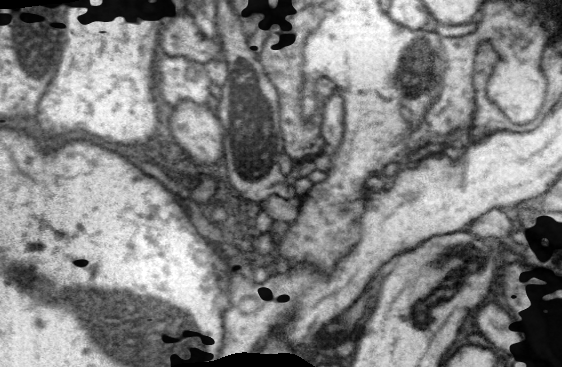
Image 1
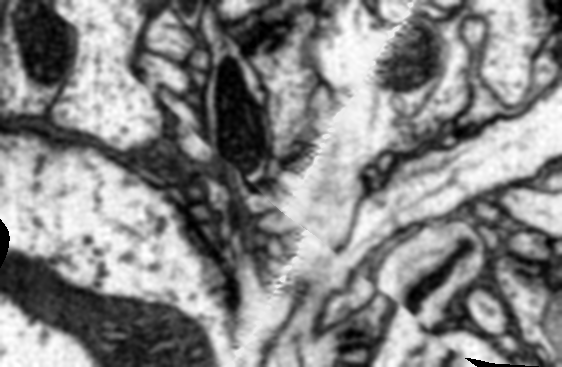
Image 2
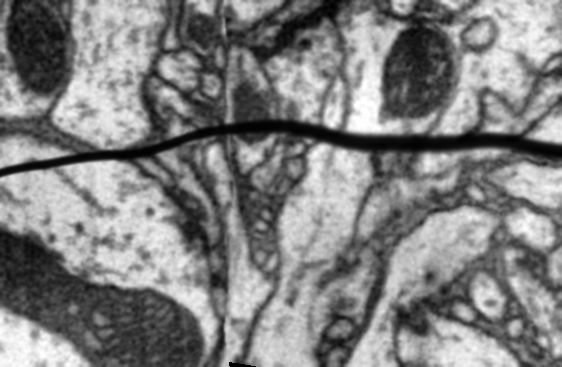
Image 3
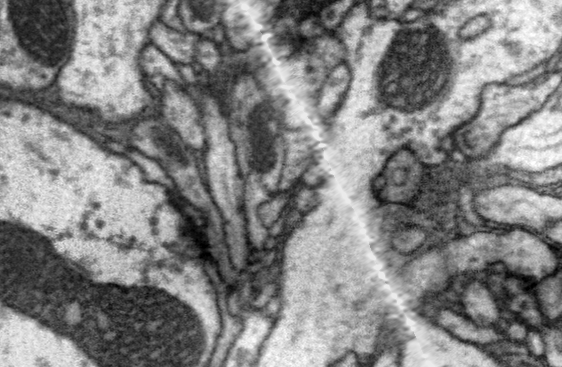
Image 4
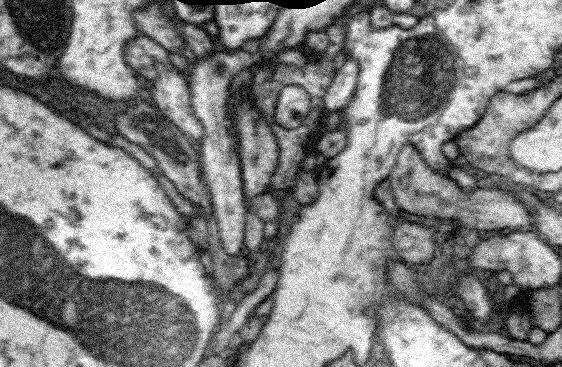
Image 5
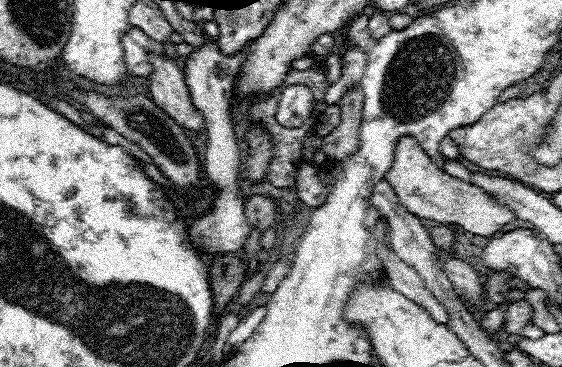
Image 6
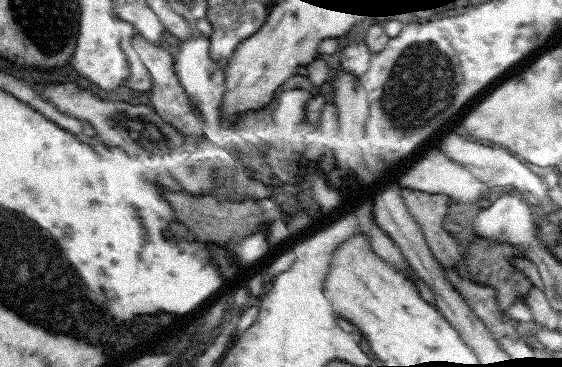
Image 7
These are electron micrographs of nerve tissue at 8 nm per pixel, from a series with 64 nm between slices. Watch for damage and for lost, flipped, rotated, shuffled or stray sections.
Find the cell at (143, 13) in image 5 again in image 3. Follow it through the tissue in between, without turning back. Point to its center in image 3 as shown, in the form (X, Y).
(180, 68)

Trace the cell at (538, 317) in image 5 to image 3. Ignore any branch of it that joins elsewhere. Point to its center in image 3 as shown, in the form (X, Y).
(560, 268)

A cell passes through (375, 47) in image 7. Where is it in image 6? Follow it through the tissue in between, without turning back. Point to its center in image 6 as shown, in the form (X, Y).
(379, 24)

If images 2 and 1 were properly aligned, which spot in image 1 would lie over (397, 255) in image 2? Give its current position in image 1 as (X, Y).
(405, 269)

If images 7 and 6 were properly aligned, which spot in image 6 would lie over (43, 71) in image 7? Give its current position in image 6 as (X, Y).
(38, 56)

